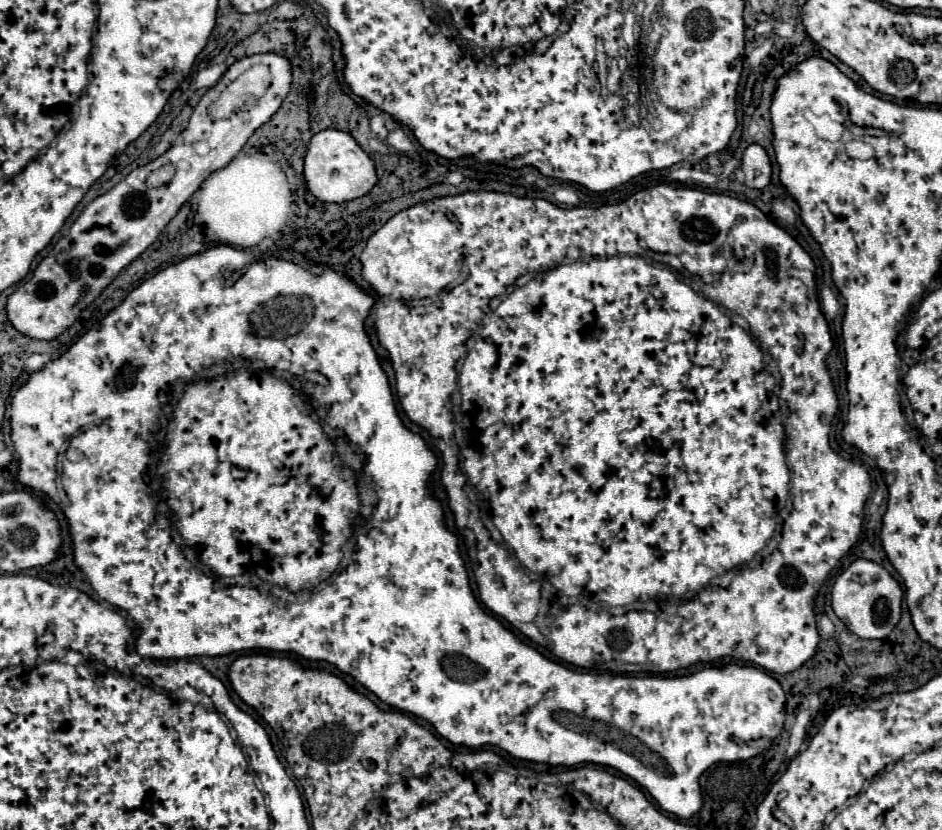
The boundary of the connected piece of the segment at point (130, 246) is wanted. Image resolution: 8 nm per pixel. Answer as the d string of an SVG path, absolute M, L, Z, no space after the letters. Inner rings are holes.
M264 53L236 61L194 107L190 125L184 131L186 139L170 147L164 155L150 161L148 165L134 169L108 193L88 203L80 217L72 223L70 231L58 239L50 255L46 255L34 269L30 281L20 285L8 297L6 313L14 329L32 339L56 339L60 333L64 333L80 315L80 311L86 305L90 305L128 263L132 263L142 251L146 251L156 241L160 231L178 213L182 203L204 183L204 179L212 171L226 167L226 163L230 163L230 159L240 153L250 135L278 111L290 89L290 83L290 61L286 57ZM258 63L268 65L272 71L272 83L268 91L258 99L258 103L252 109L232 115L224 121L210 121L206 115L208 105L218 99L218 95L230 85L230 81L234 81L234 77L238 77L240 73ZM166 163L174 165L174 177L160 187L146 185L150 173Z

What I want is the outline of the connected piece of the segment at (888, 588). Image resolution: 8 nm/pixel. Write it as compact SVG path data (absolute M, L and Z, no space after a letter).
M868 559L854 561L832 587L832 609L838 619L862 639L884 639L900 621L902 589L898 581L878 563Z

